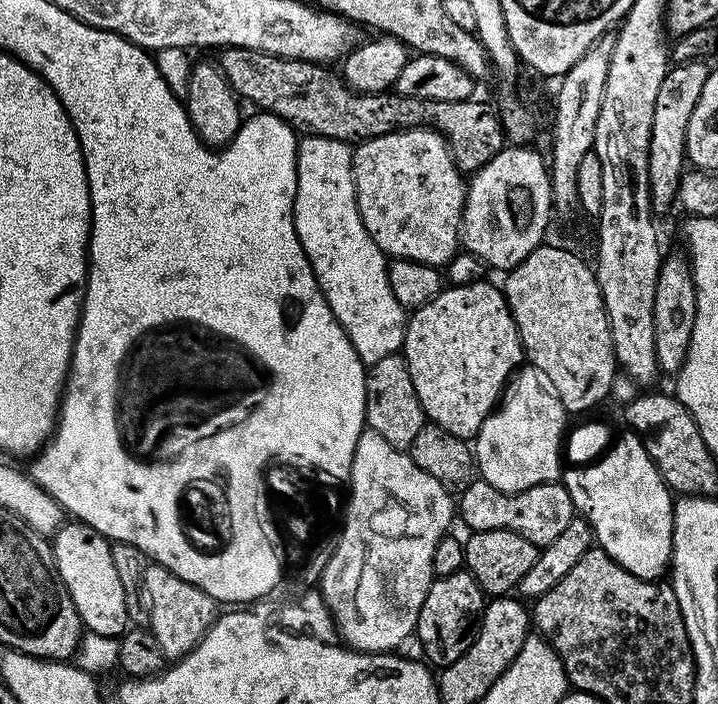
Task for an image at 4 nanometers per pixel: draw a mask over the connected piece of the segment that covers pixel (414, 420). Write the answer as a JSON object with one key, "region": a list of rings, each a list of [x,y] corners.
{"region":[[[403,355],[387,356],[382,358],[382,362],[371,364],[364,377],[364,385],[366,386],[364,419],[367,427],[373,432],[382,434],[382,438],[386,438],[386,442],[390,442],[390,446],[401,450],[411,449],[414,437],[418,435],[418,430],[422,430],[426,417],[422,410],[422,402],[418,402],[418,390],[414,390],[414,378],[410,378],[410,370]]]}

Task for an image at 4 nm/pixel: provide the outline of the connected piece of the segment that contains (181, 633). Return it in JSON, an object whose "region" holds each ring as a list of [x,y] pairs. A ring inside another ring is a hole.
{"region":[[[152,562],[144,570],[144,595],[148,602],[147,627],[158,638],[165,661],[175,662],[190,654],[212,628],[218,615],[217,601],[198,586],[178,578],[169,568]]]}

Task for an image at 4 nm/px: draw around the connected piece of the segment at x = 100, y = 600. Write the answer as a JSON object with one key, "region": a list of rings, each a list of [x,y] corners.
{"region":[[[68,523],[56,529],[51,541],[58,574],[70,598],[74,598],[81,625],[89,632],[119,638],[124,635],[130,621],[126,610],[126,594],[122,590],[122,582],[118,579],[118,569],[114,566],[112,544],[108,537],[95,532],[86,523]]]}

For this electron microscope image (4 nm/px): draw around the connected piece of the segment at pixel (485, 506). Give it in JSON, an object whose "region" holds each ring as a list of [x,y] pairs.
{"region":[[[475,479],[465,492],[458,496],[458,516],[472,532],[482,530],[514,530],[530,543],[543,546],[554,542],[574,518],[572,499],[563,483],[553,482],[530,486],[521,492],[503,492],[482,479]]]}

